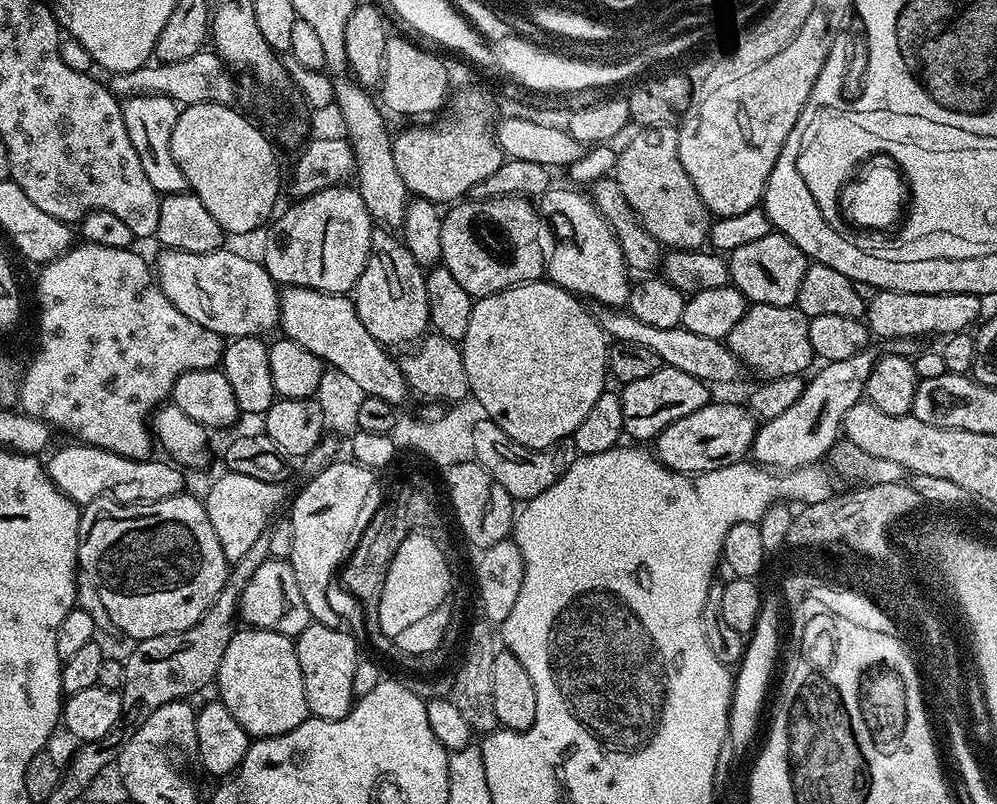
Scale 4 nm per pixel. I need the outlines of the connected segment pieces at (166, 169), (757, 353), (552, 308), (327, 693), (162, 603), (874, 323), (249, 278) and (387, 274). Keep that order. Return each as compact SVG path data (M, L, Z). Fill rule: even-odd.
M129 96L122 107L126 134L130 134L134 150L138 150L138 162L142 162L142 171L146 173L150 186L164 196L189 191L188 179L182 174L178 162L174 162L174 154L170 154L170 134L174 130L174 122L180 117L176 101L168 96Z
M752 304L744 313L744 317L730 330L726 338L731 350L745 369L753 368L761 372L764 378L795 376L809 371L808 363L814 360L810 346L809 317L798 307L766 306Z
M547 279L530 280L527 284L516 284L512 288L507 288L501 292L495 292L489 296L481 296L473 303L470 314L470 326L466 326L466 334L462 341L462 351L464 354L464 365L466 366L466 378L471 395L476 396L478 403L484 407L483 415L487 419L493 420L511 440L518 442L527 448L550 448L567 441L572 435L572 431L586 418L586 413L594 402L606 391L606 377L608 376L608 350L610 347L609 337L604 335L604 330L600 326L599 319L592 316L580 304L571 292L565 288L559 288L557 284L549 282Z
M315 622L306 626L306 630L302 630L300 636L295 637L296 653L298 654L298 670L302 670L302 690L306 694L306 706L309 713L318 720L337 720L338 718L346 718L346 714L352 708L354 703L354 670L358 663L358 655L356 656L356 640L348 632L343 632L343 627L337 626L331 628L325 624L317 624Z
M188 495L162 498L149 504L126 504L100 496L94 502L83 505L78 546L79 571L83 575L85 572L87 583L98 590L98 598L102 598L102 606L106 606L106 614L110 614L117 629L133 636L133 641L190 630L190 626L200 621L206 610L210 610L222 586L228 581L230 562L222 554L214 526L210 526L204 501Z
M877 291L873 300L869 299L866 304L866 323L869 333L873 337L881 336L884 342L890 340L907 340L916 336L932 336L937 332L941 338L949 338L957 333L963 333L971 329L971 324L976 319L979 321L981 297L969 292L951 292L950 294L906 294L905 292L882 292Z
M164 248L161 256L154 260L154 279L160 289L198 326L206 326L206 330L214 330L214 334L225 338L238 336L263 337L278 324L280 308L278 305L278 285L270 278L270 274L264 268L259 259L251 260L248 256L239 256L236 252L224 252L217 250L206 254L194 254L177 248Z
M388 230L373 231L372 249L354 289L354 303L362 326L385 349L393 350L399 344L415 345L429 331L425 275L425 269L399 235Z

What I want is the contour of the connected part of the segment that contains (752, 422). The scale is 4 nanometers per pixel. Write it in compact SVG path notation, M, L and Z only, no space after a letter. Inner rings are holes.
M710 402L678 422L670 422L654 441L654 455L672 472L699 474L718 470L722 466L739 464L749 455L752 439L756 437L757 421L747 407Z

